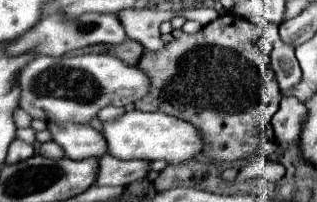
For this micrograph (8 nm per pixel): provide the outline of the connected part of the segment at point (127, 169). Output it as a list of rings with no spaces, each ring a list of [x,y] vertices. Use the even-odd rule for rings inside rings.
[[[104,155],[98,161],[98,173],[94,185],[130,185],[144,179],[148,161],[122,161],[112,155]]]

